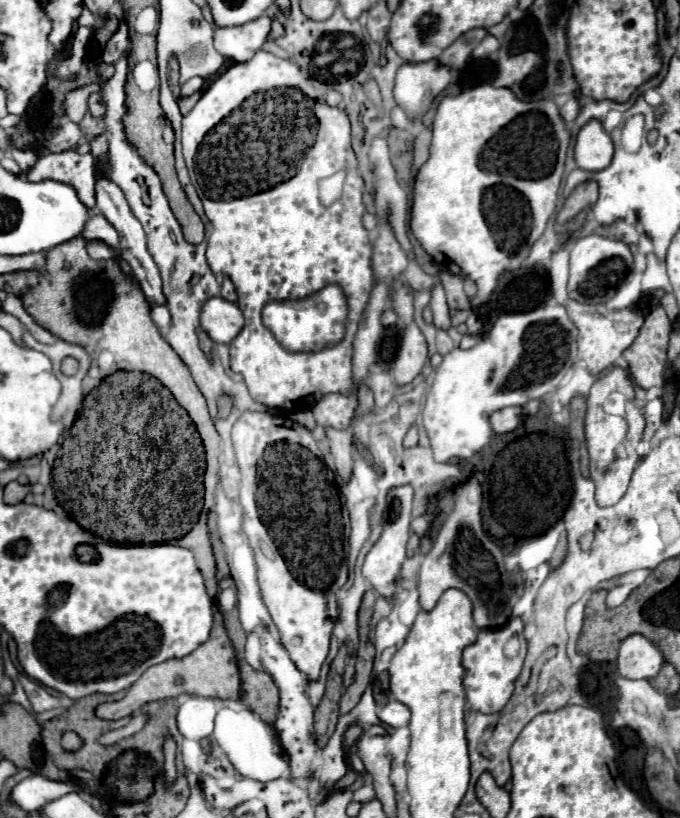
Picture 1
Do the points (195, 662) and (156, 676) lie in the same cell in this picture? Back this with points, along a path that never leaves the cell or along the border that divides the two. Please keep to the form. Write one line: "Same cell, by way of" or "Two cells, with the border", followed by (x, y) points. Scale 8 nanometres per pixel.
Same cell, by way of (177, 668)

